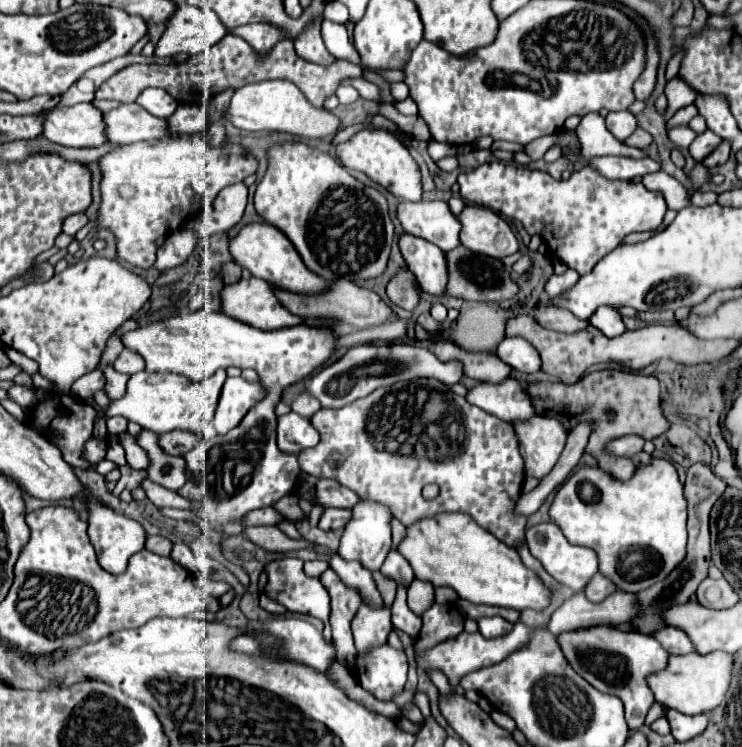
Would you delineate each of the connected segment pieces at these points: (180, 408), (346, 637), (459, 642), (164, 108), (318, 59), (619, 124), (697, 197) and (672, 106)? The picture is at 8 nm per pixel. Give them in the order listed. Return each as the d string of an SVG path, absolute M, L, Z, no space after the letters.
M218 369L212 377L202 379L202 381L190 381L178 373L150 373L150 371L134 373L128 381L126 395L118 401L112 401L110 407L103 409L95 402L94 397L87 399L87 402L97 412L104 412L104 419L100 419L94 425L94 435L98 439L106 437L104 421L112 415L122 415L130 421L136 421L140 427L150 429L158 435L174 431L174 429L186 429L192 433L200 433L200 429L214 419L214 411L218 405L218 397L220 397L224 379L226 379L224 369Z
M326 569L320 575L320 581L322 581L322 585L326 587L326 591L330 593L330 599L332 599L330 627L332 627L332 641L336 645L336 659L342 665L346 665L348 669L352 669L354 657L356 657L356 647L354 647L354 641L352 641L350 621L356 615L356 609L358 609L362 597L360 597L358 591L344 585L332 569Z
M516 623L514 629L508 635L496 637L496 639L484 639L480 633L466 633L466 631L462 631L458 637L442 641L436 647L421 652L418 657L416 655L416 662L418 667L424 671L428 669L442 671L448 677L450 685L456 687L462 675L466 675L466 673L470 673L474 669L480 669L480 667L488 667L488 665L500 663L510 653L522 649L530 641L530 635L532 635L532 627L528 627L524 623Z
M144 89L136 101L156 117L170 117L176 111L176 99L164 89Z
M316 21L314 25L310 25L300 37L298 41L294 41L296 45L296 53L302 59L308 59L310 63L318 63L318 65L332 65L336 59L328 53L328 49L324 47L324 41L320 37L320 21Z
M630 111L608 113L606 127L612 131L614 137L618 137L620 141L624 141L628 135L632 135L636 131L636 117Z
M696 191L694 195L692 195L692 205L696 205L696 207L706 207L706 205L712 205L712 203L716 203L716 193L712 193L712 191L708 191L708 193L700 193L700 191Z
M674 77L672 81L668 81L664 94L668 100L668 107L666 107L666 113L664 113L664 119L668 121L678 109L682 109L682 107L686 107L686 105L692 105L694 103L694 99L696 99L696 91L694 89L690 89L680 77Z

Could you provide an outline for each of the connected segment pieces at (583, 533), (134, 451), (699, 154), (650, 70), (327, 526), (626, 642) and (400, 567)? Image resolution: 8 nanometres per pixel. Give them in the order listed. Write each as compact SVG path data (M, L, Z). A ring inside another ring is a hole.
M652 459L648 467L636 471L630 481L618 481L598 467L582 467L558 489L554 503L550 507L550 517L562 529L570 543L586 545L596 551L600 559L600 573L612 579L618 589L626 593L638 593L650 585L664 581L680 565L686 553L686 497L684 487L678 479L676 467L666 459Z
M124 431L124 433L120 433L118 437L120 437L122 447L124 447L124 451L126 451L126 461L128 461L128 465L134 467L134 469L148 469L148 463L150 463L150 461L148 461L148 457L146 457L146 451L144 451L142 447L138 447L136 441L132 441L132 435L130 435L128 431Z
M706 131L706 133L702 133L702 135L698 135L694 141L692 141L692 145L688 147L688 151L690 151L690 155L694 157L694 161L696 163L700 163L704 157L708 157L714 149L716 149L716 145L720 145L720 137L718 135L714 135L712 131Z
M656 47L648 49L648 61L646 61L646 67L644 71L640 73L640 77L636 79L634 83L634 95L636 99L640 101L646 101L654 89L654 83L656 83L656 69L658 69L658 53L656 53Z
M326 509L324 515L320 517L320 529L324 531L334 531L334 529L340 529L340 527L346 527L346 523L350 521L352 517L352 511L350 509Z
M600 625L588 631L578 633L562 633L558 635L558 643L572 665L572 669L582 675L590 685L594 685L602 693L610 693L622 699L626 711L626 723L634 731L644 725L644 719L656 699L650 695L646 677L664 669L668 665L668 651L652 637L642 633L626 633L616 627Z
M390 551L384 565L380 567L380 571L388 577L392 577L396 583L404 583L410 585L414 579L414 571L410 567L410 563L398 553L398 551Z

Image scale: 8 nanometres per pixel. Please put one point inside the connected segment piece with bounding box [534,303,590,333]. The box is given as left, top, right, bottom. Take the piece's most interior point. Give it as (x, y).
(559, 320)

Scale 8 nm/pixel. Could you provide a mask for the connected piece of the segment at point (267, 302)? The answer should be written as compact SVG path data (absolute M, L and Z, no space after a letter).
M256 277L242 279L234 285L224 287L222 289L222 307L224 307L224 313L228 317L234 317L242 323L248 323L248 325L264 329L264 331L292 327L292 325L298 325L304 321L304 319L292 315L288 309L284 309L284 305L278 301L278 297L272 291L272 285L268 285L264 279L256 279Z

